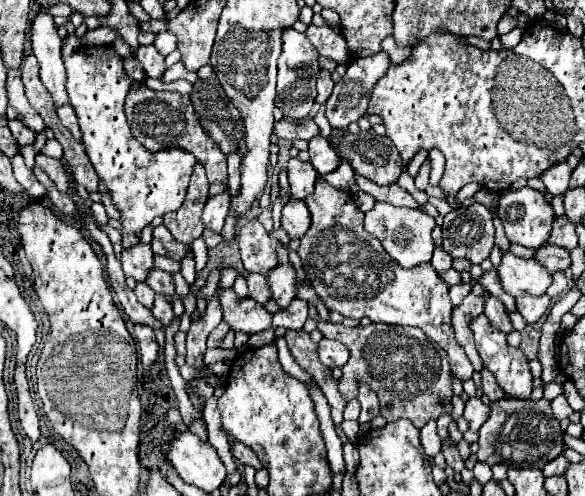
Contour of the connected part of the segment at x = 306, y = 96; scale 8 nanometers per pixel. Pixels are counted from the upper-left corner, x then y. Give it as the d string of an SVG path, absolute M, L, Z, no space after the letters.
M286 29L282 35L282 55L278 59L278 93L276 107L284 113L288 121L300 121L308 117L316 99L316 77L318 77L318 51L306 39L304 33Z

